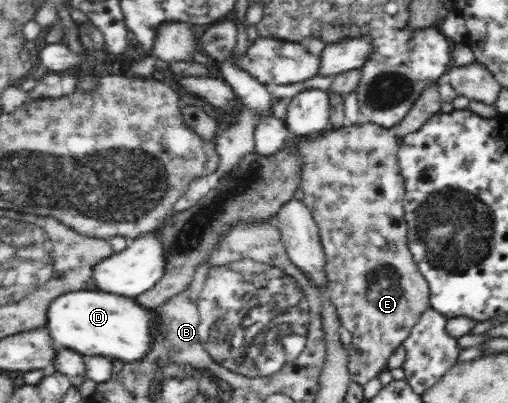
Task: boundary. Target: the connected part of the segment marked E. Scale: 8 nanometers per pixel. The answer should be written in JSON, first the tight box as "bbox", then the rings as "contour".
{"bbox":[286,120,431,386],"contour":[[[360,120],[355,125],[347,124],[340,126],[340,128],[332,129],[331,131],[324,131],[317,137],[308,137],[308,140],[302,142],[294,141],[293,143],[286,143],[290,151],[295,152],[296,155],[302,159],[300,164],[300,172],[303,175],[300,178],[299,187],[304,193],[303,203],[307,205],[308,210],[313,215],[316,225],[319,227],[320,239],[322,246],[324,246],[325,259],[328,260],[328,266],[325,266],[325,274],[328,276],[329,282],[329,296],[332,299],[331,303],[336,307],[337,315],[341,320],[341,326],[344,326],[350,334],[352,334],[351,342],[348,347],[349,364],[348,369],[351,376],[352,383],[364,386],[370,382],[372,378],[376,378],[381,370],[386,367],[386,360],[394,355],[400,344],[404,342],[404,338],[410,335],[410,328],[416,324],[428,308],[431,308],[430,301],[431,290],[427,281],[423,278],[422,273],[418,271],[415,260],[413,260],[411,250],[408,249],[407,244],[407,221],[403,209],[403,198],[405,193],[405,184],[401,178],[399,160],[397,157],[400,141],[392,133],[391,129],[384,128],[376,123],[368,123]]]}

